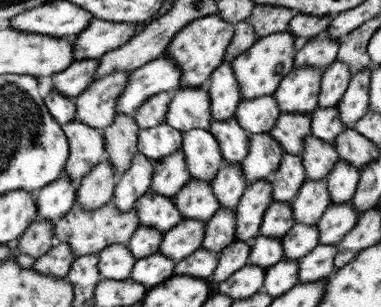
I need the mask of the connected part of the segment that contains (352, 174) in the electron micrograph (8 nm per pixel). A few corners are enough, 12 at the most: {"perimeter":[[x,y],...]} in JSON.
{"perimeter":[[338,159],[324,178],[330,203],[351,201],[359,170]]}

